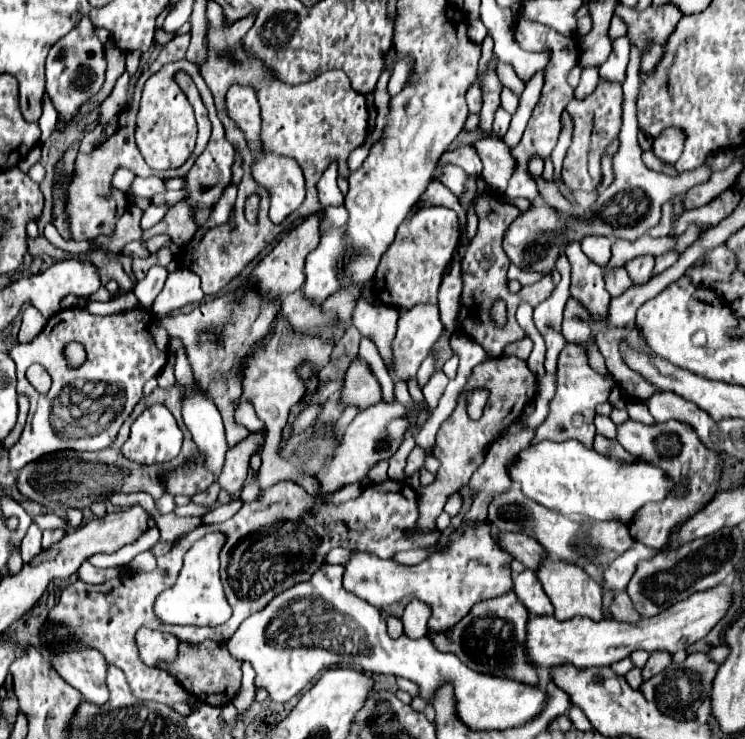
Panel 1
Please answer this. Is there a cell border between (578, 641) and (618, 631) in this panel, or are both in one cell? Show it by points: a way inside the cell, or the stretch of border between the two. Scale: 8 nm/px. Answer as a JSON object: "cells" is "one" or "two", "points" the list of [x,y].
{"cells":"one","points":[[598,641]]}

